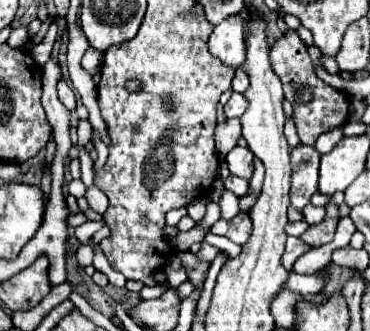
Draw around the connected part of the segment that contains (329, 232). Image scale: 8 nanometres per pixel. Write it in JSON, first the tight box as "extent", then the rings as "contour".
{"extent":[300,204,338,246],"contour":[[[326,204],[326,218],[320,224],[310,226],[300,238],[310,246],[322,246],[332,242],[338,224],[338,208],[334,204]]]}

